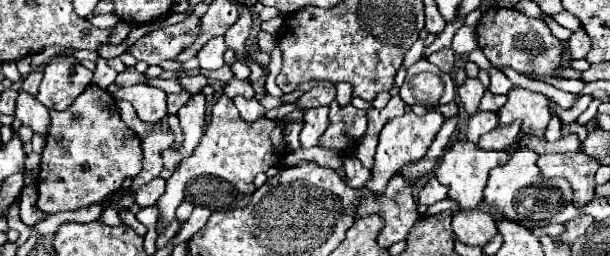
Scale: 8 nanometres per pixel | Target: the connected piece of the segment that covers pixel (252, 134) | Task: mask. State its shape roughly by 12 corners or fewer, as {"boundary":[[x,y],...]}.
{"boundary":[[229,97],[157,201],[157,235],[175,219],[189,179],[215,175],[253,193],[255,175],[289,151],[287,123],[247,123]]}

